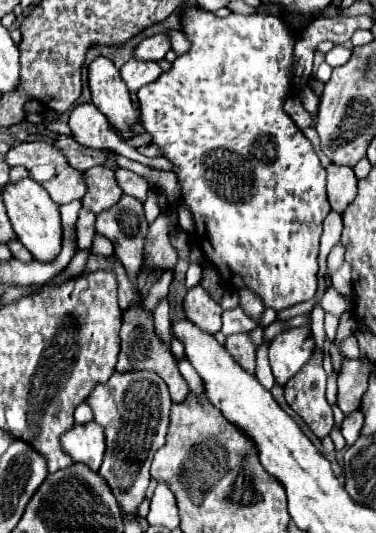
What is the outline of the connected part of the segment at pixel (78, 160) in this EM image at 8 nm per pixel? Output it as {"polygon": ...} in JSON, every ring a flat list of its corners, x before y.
{"polygon":[[57,136,55,144,63,150,65,158,69,160,69,164,73,164,73,168,85,172,93,166,101,166,107,162,109,158,109,152,103,152,103,150,93,150,93,148,85,148,81,144,77,144,73,138,69,136]]}

